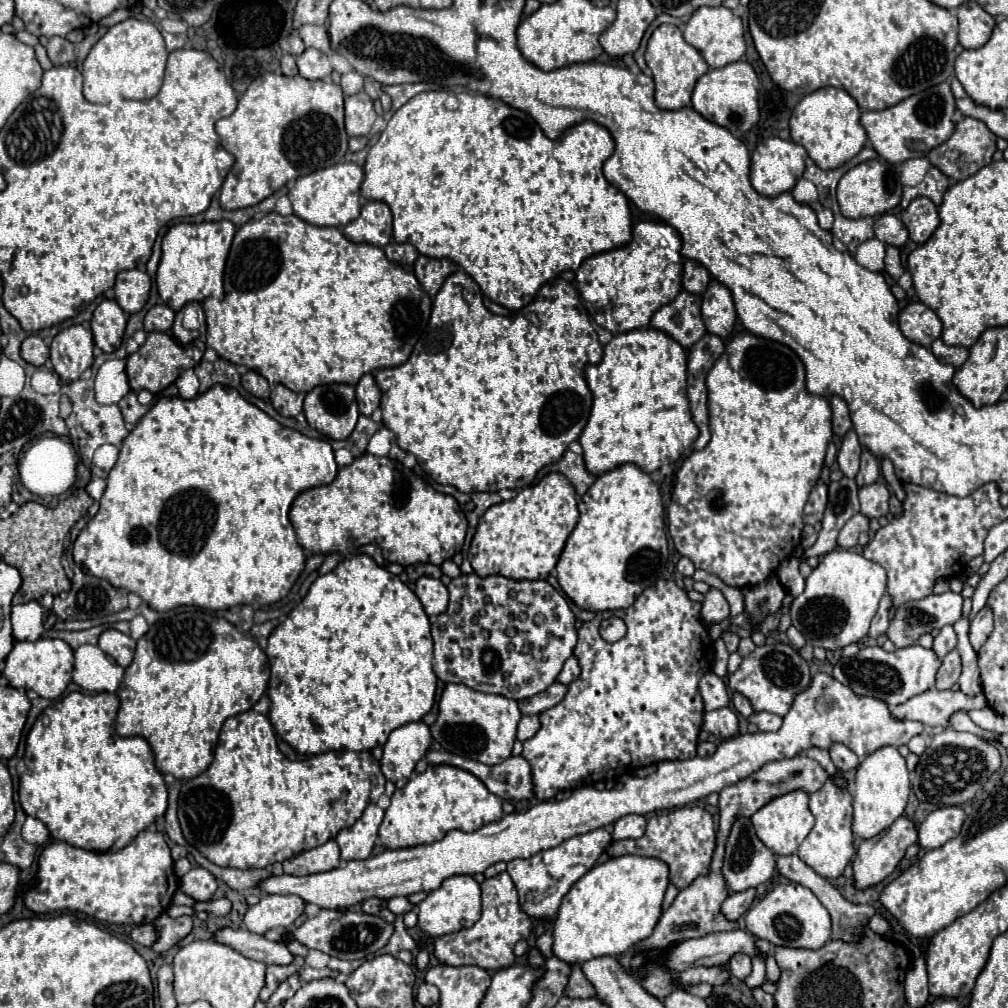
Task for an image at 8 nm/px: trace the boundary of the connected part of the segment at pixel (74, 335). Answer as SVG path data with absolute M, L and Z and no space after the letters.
M70 326L52 340L50 360L60 378L72 382L94 362L94 338L84 326Z

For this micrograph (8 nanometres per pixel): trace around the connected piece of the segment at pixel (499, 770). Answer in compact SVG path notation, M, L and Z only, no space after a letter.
M430 750L426 754L426 762L430 766L436 764L448 764L456 768L464 768L466 772L472 772L476 778L484 782L484 786L496 794L502 800L530 800L534 798L534 780L532 780L532 768L528 760L522 756L510 756L508 760L488 766L476 760L468 760L464 756L456 756L446 750Z

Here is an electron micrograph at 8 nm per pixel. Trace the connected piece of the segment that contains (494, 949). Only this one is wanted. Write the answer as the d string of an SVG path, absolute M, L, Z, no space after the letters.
M506 872L500 876L488 878L480 884L482 888L482 916L472 928L464 928L454 934L440 936L434 942L434 956L440 964L450 966L464 966L474 964L484 970L500 970L506 966L512 966L514 956L514 944L518 940L528 940L532 932L532 920L528 914L524 914L518 906L518 892Z

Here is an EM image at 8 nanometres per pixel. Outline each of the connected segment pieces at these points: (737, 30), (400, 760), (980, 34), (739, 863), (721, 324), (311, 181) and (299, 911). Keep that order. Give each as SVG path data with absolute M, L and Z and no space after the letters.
M716 6L716 8L698 8L692 18L686 24L684 30L684 40L694 46L702 58L708 62L710 68L722 68L724 64L736 62L744 56L746 52L746 42L744 42L744 28L742 20L728 8Z
M412 722L396 728L384 744L384 756L380 760L382 774L390 782L408 778L414 772L416 762L428 752L432 740L432 732L424 722Z
M966 2L958 8L958 42L962 48L980 48L988 42L996 20L976 2Z
M738 818L734 822L730 838L726 842L726 856L724 856L724 868L722 868L726 884L730 886L730 890L732 892L744 892L752 886L758 886L758 884L770 880L774 874L774 866L776 866L776 858L754 834L750 818Z
M712 280L702 296L702 318L706 330L714 336L728 338L733 333L736 310L728 288Z
M352 162L334 164L330 168L322 168L298 178L288 192L288 198L294 206L294 214L314 226L346 226L348 222L356 220L356 216L360 216L362 178L362 168Z
M266 896L244 916L244 924L254 934L264 934L270 928L288 928L304 914L306 902L300 896Z

